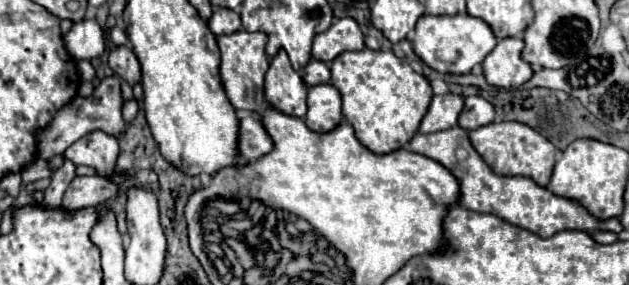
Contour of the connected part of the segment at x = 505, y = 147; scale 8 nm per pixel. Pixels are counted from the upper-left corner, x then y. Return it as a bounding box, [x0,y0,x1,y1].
[469,122,555,186]

